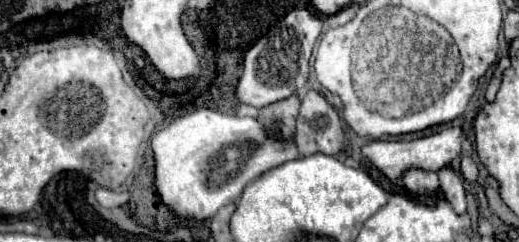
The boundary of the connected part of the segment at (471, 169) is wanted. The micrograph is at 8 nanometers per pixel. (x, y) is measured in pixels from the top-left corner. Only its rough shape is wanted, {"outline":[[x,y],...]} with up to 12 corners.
{"outline":[[461,159],[461,173],[469,183],[479,179],[477,163]]}

